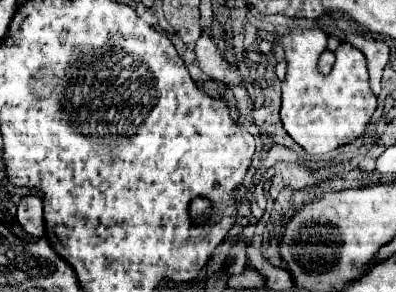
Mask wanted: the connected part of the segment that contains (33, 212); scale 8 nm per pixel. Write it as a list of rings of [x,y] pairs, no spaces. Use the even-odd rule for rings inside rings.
[[[38,195],[22,197],[16,219],[32,239],[44,237],[46,231],[44,231],[44,219],[42,219],[42,199]]]

